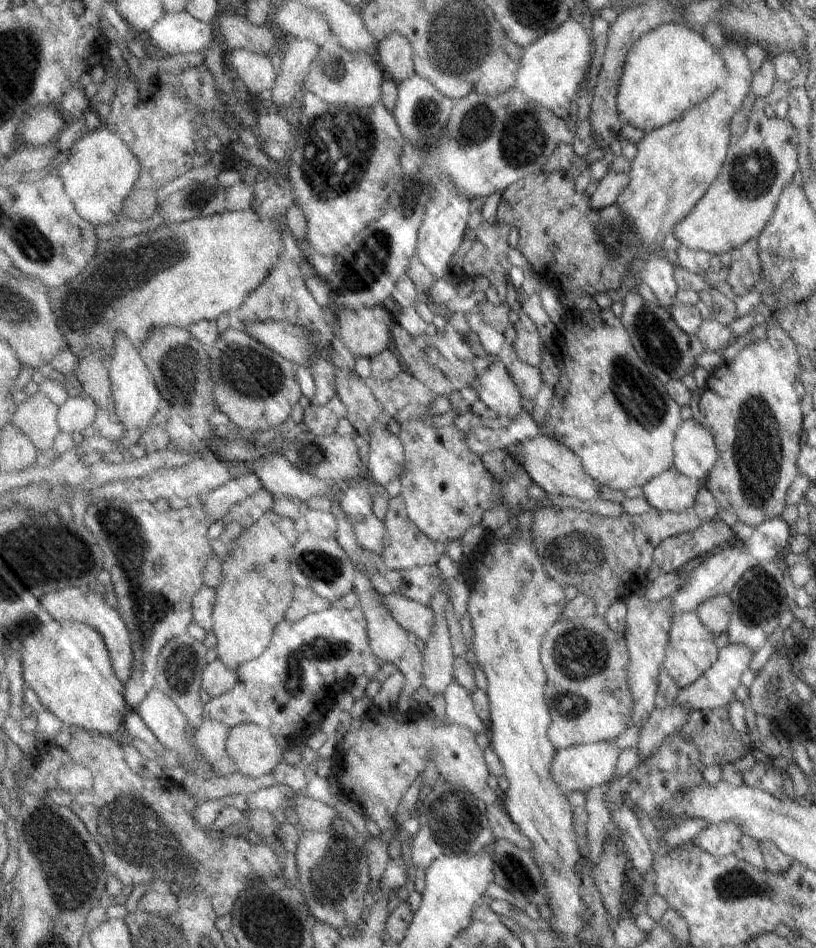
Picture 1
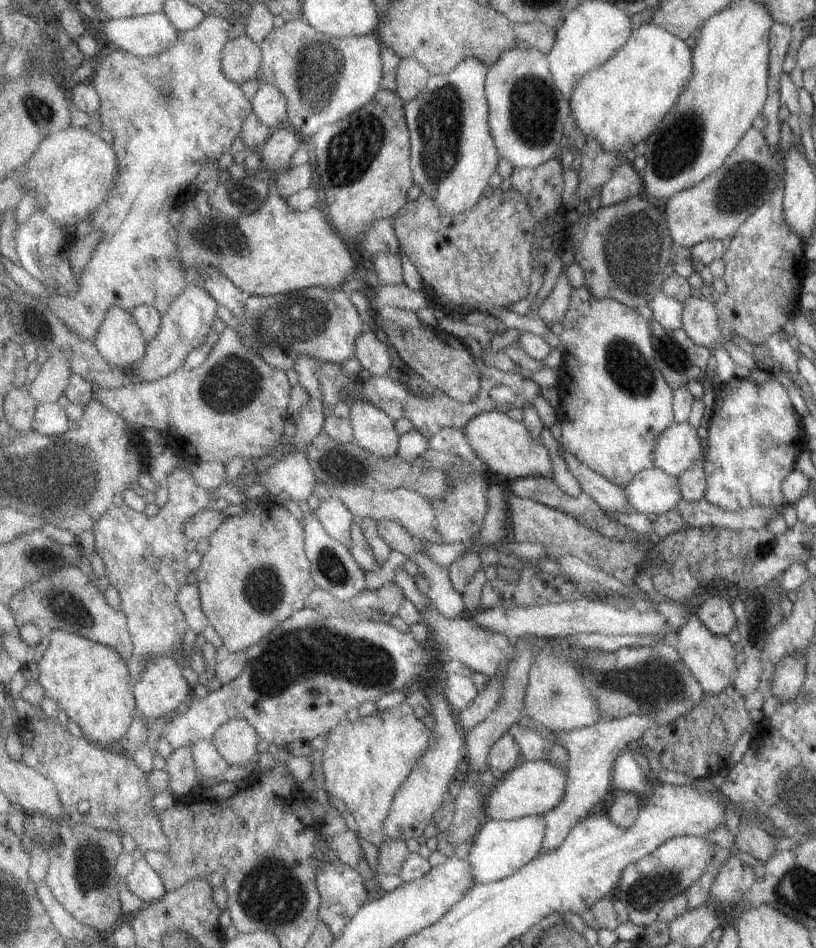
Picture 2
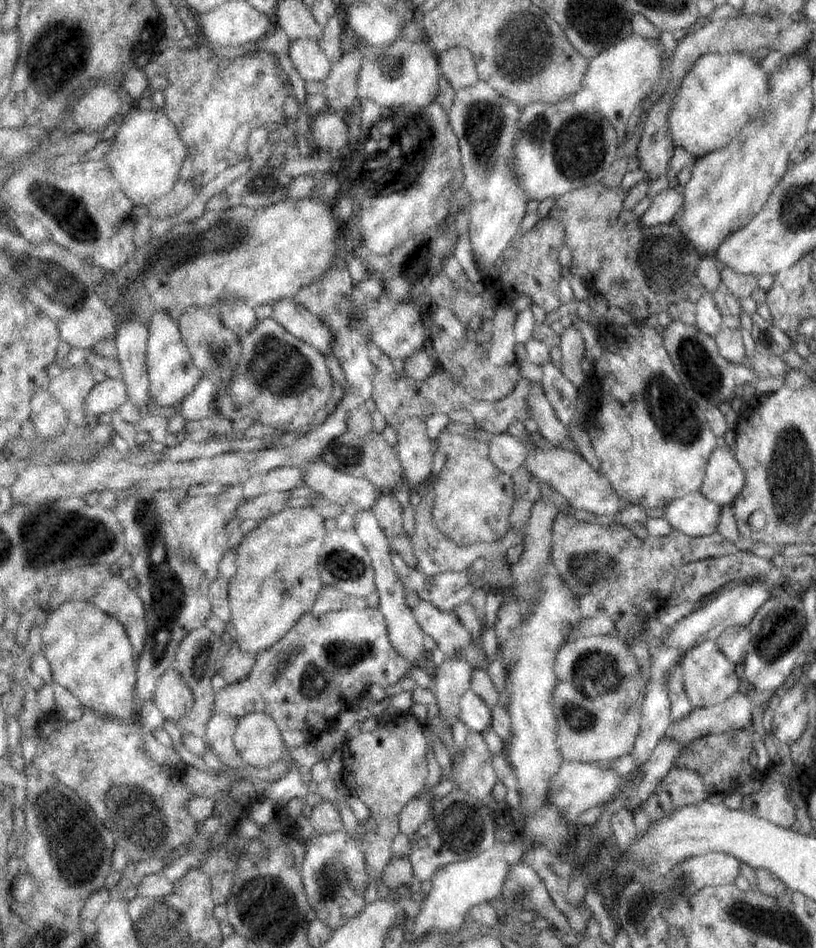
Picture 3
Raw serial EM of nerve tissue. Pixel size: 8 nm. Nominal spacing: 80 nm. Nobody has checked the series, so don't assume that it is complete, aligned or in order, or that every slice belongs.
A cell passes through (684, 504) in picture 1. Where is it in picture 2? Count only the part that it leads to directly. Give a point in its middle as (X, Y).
(654, 491)

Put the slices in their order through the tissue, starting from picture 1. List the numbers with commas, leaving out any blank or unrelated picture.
1, 3, 2

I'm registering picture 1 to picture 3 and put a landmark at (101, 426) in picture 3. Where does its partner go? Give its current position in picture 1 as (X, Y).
(69, 445)

